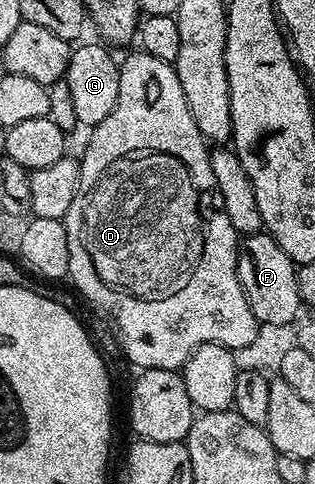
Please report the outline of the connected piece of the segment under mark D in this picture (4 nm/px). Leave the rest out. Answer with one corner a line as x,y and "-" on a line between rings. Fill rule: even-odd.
137,152
127,158
121,158
118,162
113,162
105,170
105,174
95,184
95,188
89,191
85,204
85,223
83,232
85,233
85,243
87,252
91,256
91,264
95,264
95,272
111,288
127,292
132,298
166,298
168,294
179,292
183,284
195,272
199,264
199,256
203,256
203,244
205,243
205,228
203,225
203,206
197,203
199,192
191,180
185,165
175,156
170,154
155,154
152,152

